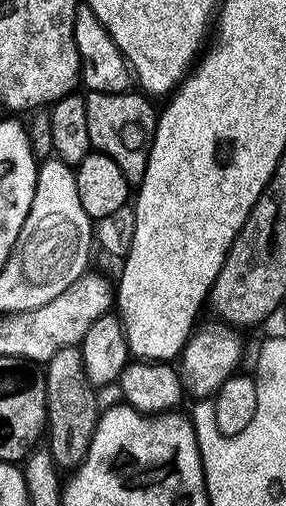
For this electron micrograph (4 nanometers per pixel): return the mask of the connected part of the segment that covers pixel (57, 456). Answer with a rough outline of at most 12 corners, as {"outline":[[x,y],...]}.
{"outline":[[76,347],[46,365],[46,450],[57,468],[86,457],[97,392]]}

